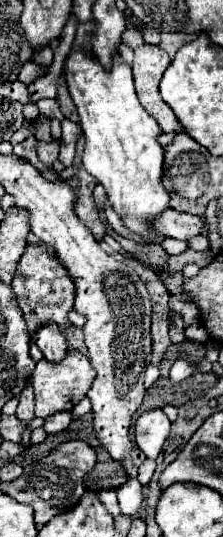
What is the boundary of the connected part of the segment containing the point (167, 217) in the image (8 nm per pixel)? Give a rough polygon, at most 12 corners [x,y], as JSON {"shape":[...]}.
{"shape":[[166,209],[154,229],[190,241],[204,227],[202,215]]}

